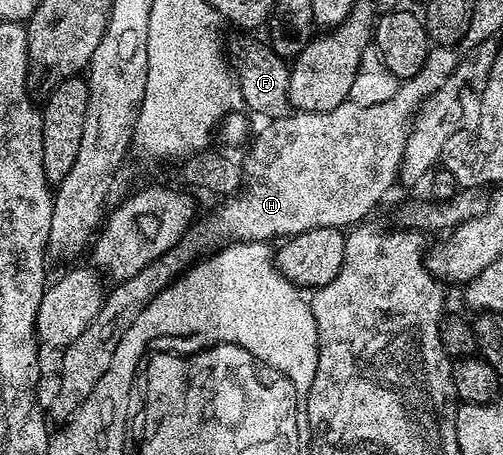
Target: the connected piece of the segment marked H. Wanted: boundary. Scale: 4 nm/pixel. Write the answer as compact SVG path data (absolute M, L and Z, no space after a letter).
M432 46L425 57L425 65L421 65L421 69L412 79L402 80L397 93L393 93L393 97L381 105L357 105L348 101L337 105L337 109L329 109L329 113L295 111L282 115L279 119L264 122L264 127L256 135L254 132L246 148L247 156L241 159L243 186L234 195L224 198L220 202L223 204L212 215L205 216L203 220L200 218L188 227L187 234L173 249L157 257L157 261L145 265L141 273L116 282L115 288L106 292L100 312L89 323L89 327L75 341L63 348L64 360L58 373L61 393L57 393L57 401L53 401L49 408L50 422L62 425L73 413L77 413L77 409L81 409L89 393L95 391L97 381L101 381L105 369L109 369L109 361L113 361L117 341L124 339L125 329L129 329L129 325L137 321L139 314L147 308L152 299L156 299L170 283L179 278L184 269L190 267L204 253L210 253L234 242L262 243L272 241L271 239L279 241L284 237L309 233L309 229L351 229L362 224L366 220L363 218L386 197L387 190L397 183L408 130L418 116L423 102L434 91L441 89L445 81L449 81L453 69L460 61L460 56L454 55L455 53L449 47Z

